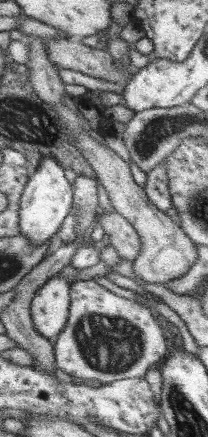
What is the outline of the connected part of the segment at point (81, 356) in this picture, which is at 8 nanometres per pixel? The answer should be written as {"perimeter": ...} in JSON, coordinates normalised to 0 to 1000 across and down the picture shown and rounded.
{"perimeter":[[[365,641],[341,650],[341,709],[317,748],[260,776],[274,840],[433,879],[529,879],[615,865],[688,865],[731,835],[808,815],[808,780],[750,716],[712,698],[601,684],[519,666],[457,641]]]}

